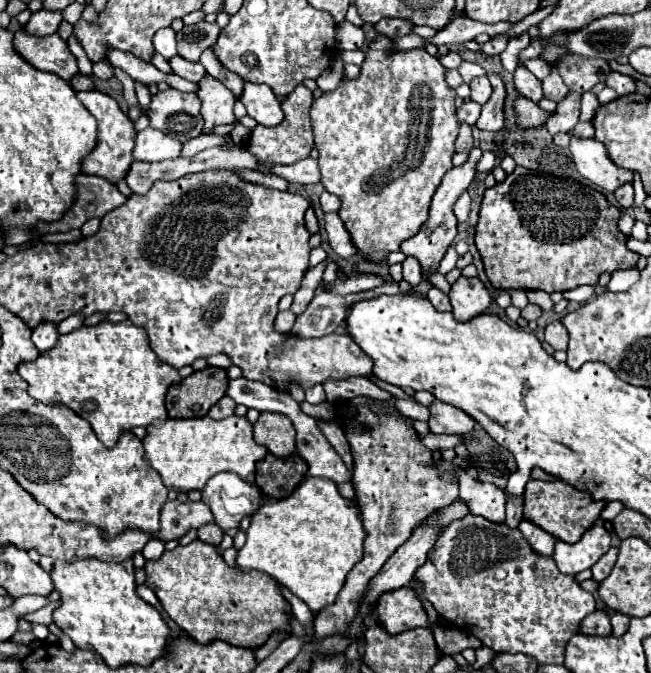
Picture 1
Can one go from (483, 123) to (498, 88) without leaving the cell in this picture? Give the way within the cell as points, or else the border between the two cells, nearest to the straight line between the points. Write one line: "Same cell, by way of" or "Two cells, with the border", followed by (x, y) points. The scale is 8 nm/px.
Same cell, by way of (489, 106)

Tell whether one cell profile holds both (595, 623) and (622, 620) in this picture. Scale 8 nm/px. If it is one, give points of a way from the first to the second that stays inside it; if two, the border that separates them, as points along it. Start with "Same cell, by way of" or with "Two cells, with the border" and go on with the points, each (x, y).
Two cells, with the border (610, 613), (612, 634)

